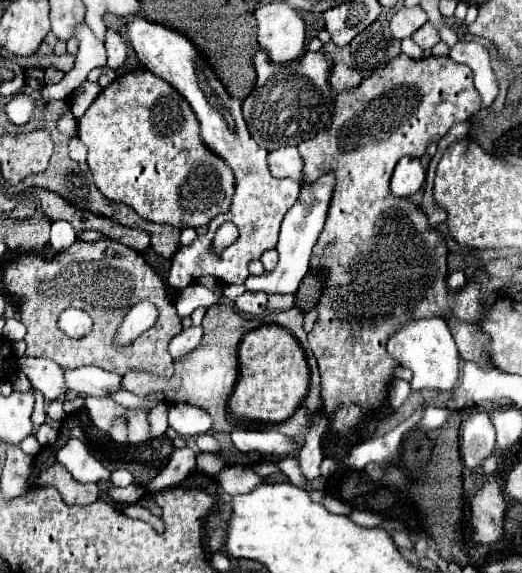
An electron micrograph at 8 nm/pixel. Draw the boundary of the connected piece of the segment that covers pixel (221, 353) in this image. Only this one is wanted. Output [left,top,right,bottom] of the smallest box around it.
[123,305,259,431]

